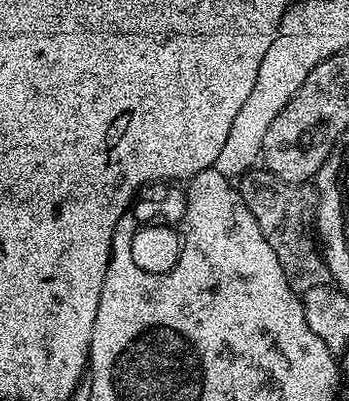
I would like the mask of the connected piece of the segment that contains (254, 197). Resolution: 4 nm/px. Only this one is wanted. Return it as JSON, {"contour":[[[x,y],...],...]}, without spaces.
{"contour":[[[252,169],[245,172],[237,183],[241,201],[253,213],[265,241],[269,241],[269,249],[277,253],[277,261],[281,261],[281,269],[285,273],[285,281],[289,281],[291,290],[296,293],[302,293],[322,287],[328,282],[327,262],[323,259],[321,244],[317,238],[317,228],[313,218],[312,200],[307,200],[307,195],[296,184],[281,181],[272,171],[266,169]]]}

